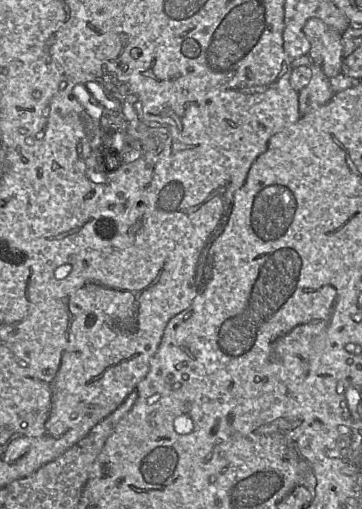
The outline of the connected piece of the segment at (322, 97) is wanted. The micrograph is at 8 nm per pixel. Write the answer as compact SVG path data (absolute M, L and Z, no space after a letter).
M312 63L312 77L307 86L299 91L299 110L301 117L327 104L334 95L329 79L322 69Z

